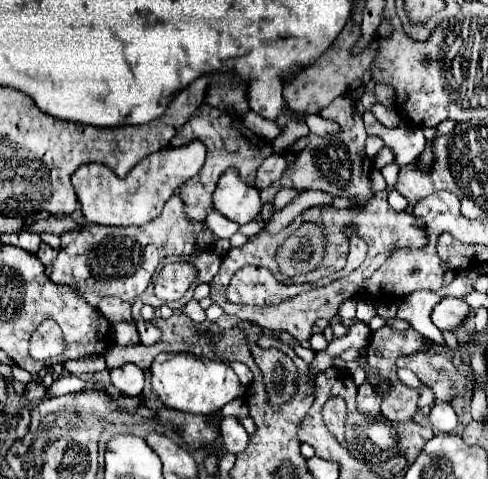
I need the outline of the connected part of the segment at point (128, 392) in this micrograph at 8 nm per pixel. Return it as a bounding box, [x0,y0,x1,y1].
[111,364,145,396]

